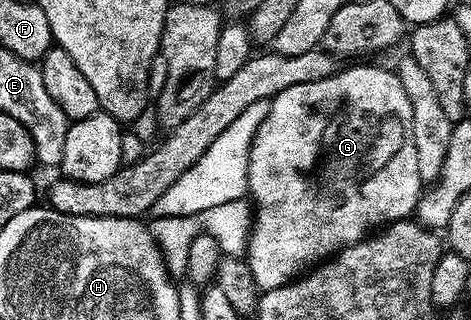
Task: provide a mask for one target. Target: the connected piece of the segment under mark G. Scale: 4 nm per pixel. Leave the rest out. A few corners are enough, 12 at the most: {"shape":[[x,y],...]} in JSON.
{"shape":[[397,72],[270,101],[248,165],[259,290],[424,192]]}

